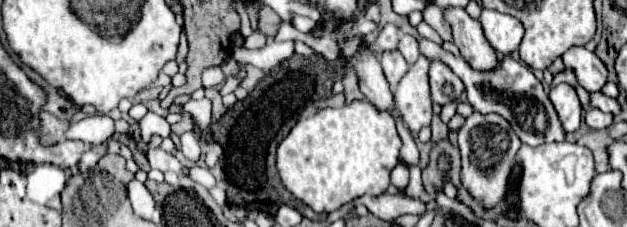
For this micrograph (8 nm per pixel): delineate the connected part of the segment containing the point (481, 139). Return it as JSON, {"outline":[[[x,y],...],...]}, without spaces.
{"outline":[[[470,114],[466,124],[458,132],[458,146],[462,154],[462,170],[460,182],[468,190],[468,194],[478,200],[484,208],[494,208],[506,202],[510,172],[516,164],[516,152],[520,148],[520,140],[510,128],[510,124],[498,114]]]}

